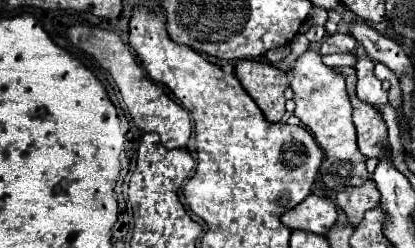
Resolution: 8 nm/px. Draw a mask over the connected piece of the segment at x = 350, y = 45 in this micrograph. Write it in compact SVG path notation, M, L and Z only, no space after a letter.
M332 34L326 36L322 46L320 46L320 54L334 54L334 52L354 52L356 48L356 38L350 34Z

